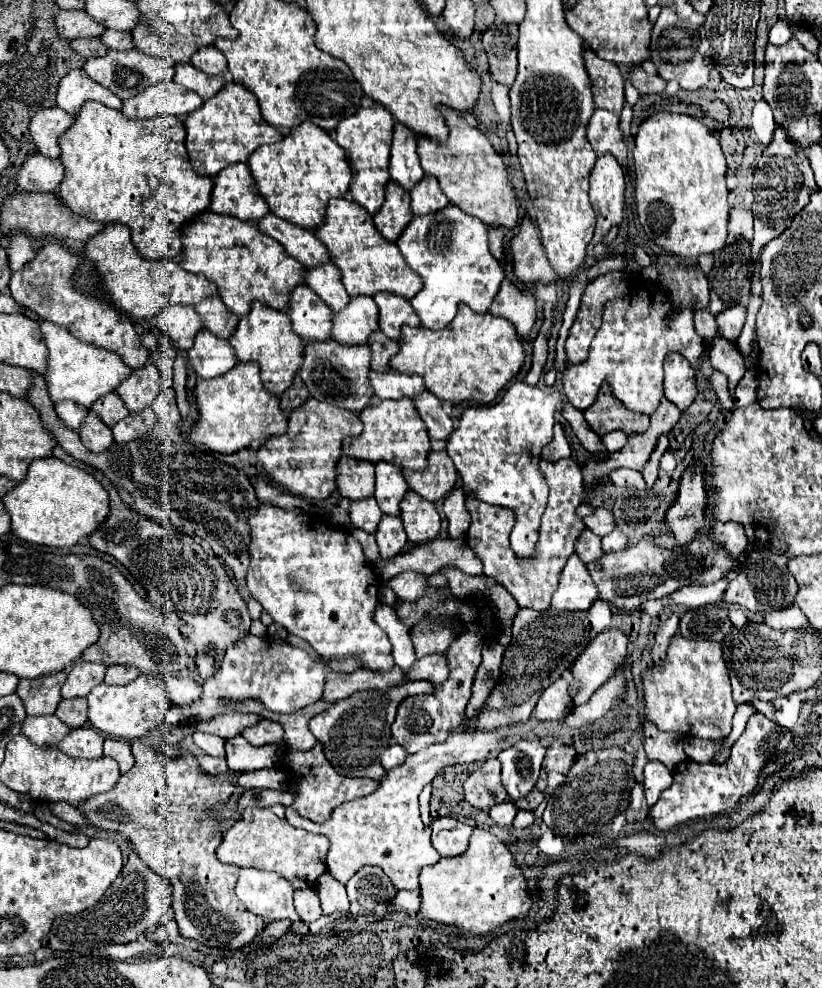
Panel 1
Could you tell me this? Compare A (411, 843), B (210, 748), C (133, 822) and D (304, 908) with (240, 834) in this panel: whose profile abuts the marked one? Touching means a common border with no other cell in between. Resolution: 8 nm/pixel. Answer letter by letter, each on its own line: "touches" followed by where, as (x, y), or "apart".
A: touches (313, 832)
B: apart
C: touches (223, 861)
D: touches (304, 888)

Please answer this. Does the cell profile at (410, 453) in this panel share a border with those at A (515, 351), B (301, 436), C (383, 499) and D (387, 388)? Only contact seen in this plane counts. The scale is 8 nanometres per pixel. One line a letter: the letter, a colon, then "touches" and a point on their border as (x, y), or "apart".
A: apart
B: touches (352, 436)
C: touches (390, 463)
D: touches (395, 398)

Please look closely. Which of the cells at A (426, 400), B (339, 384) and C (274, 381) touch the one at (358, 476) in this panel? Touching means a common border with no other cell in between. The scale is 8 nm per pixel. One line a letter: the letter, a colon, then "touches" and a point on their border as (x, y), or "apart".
A: apart
B: apart
C: apart

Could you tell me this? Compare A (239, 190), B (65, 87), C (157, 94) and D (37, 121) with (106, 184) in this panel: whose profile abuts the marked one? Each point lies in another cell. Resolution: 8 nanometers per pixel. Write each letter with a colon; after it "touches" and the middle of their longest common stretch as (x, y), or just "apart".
A: touches (210, 192)
B: touches (99, 102)
C: touches (149, 117)
D: touches (60, 135)

